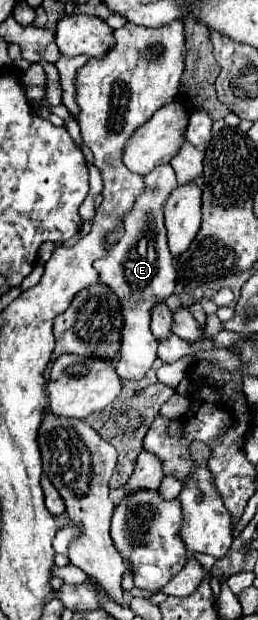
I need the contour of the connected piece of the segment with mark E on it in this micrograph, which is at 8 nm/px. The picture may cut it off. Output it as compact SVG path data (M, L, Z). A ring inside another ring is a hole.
M163 164L149 174L143 176L147 188L145 194L139 196L133 210L123 220L125 234L123 238L107 250L107 256L95 260L95 270L99 272L101 284L107 284L111 292L119 298L121 316L123 316L123 330L121 330L121 344L115 362L115 370L122 379L136 379L146 375L151 370L153 362L157 360L159 342L151 334L151 308L155 304L165 302L169 296L175 294L175 266L173 256L167 246L167 232L163 224L163 204L169 198L171 190L177 186L175 170L171 164Z

